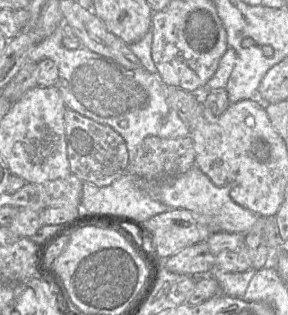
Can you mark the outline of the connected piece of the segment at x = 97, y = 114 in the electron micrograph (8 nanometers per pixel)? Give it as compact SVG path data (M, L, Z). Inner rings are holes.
M63 19L49 37L30 50L27 62L37 63L44 59L51 59L56 64L59 77L54 86L60 91L67 109L76 111L98 123L108 125L119 133L126 143L130 163L134 161L139 146L148 136L158 136L160 138L183 138L189 136L189 127L168 106L166 98L169 86L163 82L158 74L148 72L143 66L134 70L128 70L114 60L92 52L87 48L75 50L65 48L62 44L65 22L67 21ZM164 117L167 118L167 122L162 124L162 118Z

